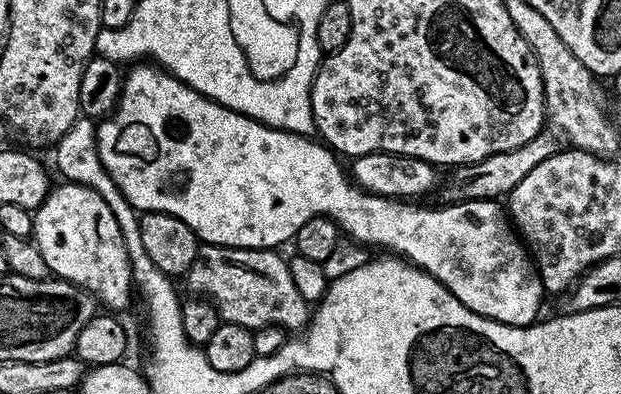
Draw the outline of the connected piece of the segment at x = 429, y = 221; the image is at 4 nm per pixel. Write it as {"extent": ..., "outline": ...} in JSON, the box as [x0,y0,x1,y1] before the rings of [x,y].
{"extent":[96,65,547,327],"outline":[[[133,65],[128,68],[129,73],[124,76],[121,85],[121,95],[118,97],[116,110],[106,118],[102,118],[96,124],[98,153],[101,163],[106,172],[114,179],[115,185],[122,191],[123,197],[138,212],[162,211],[168,215],[179,217],[197,234],[202,244],[214,243],[220,247],[251,247],[254,249],[277,249],[280,243],[285,243],[296,236],[299,225],[307,225],[320,215],[337,222],[338,227],[346,236],[349,235],[357,243],[366,243],[369,247],[386,247],[386,252],[397,257],[404,257],[414,267],[421,268],[431,277],[435,277],[443,286],[450,291],[467,309],[479,313],[488,319],[494,319],[500,323],[506,323],[512,327],[528,327],[530,323],[538,322],[541,311],[541,298],[547,295],[545,286],[533,265],[533,260],[525,246],[521,242],[504,206],[492,199],[466,199],[464,201],[453,201],[450,207],[416,207],[418,204],[413,201],[402,201],[399,199],[388,199],[382,195],[371,195],[363,188],[358,187],[348,174],[341,172],[338,156],[324,142],[316,141],[304,135],[292,135],[290,131],[281,131],[277,127],[269,127],[266,123],[260,123],[258,119],[249,119],[233,111],[230,107],[224,107],[222,103],[216,103],[205,95],[200,95],[194,87],[187,86],[182,79],[176,79],[168,71],[157,65]]]}

